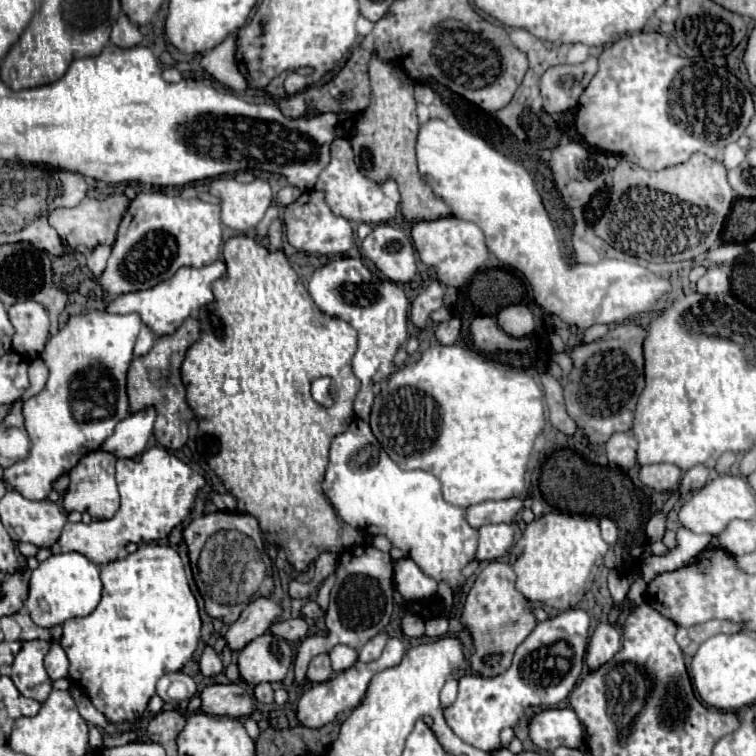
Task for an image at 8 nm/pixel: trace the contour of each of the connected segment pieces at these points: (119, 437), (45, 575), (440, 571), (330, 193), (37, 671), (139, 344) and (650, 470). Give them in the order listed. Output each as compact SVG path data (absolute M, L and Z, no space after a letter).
M141 410L137 414L131 414L129 418L117 424L117 430L113 432L111 438L103 442L101 450L117 458L139 456L145 450L147 440L153 432L153 422L155 422L155 410Z
M79 552L53 554L45 562L41 562L39 568L31 572L29 598L25 606L33 622L50 631L55 626L61 626L69 618L91 614L101 600L101 592L103 592L103 584L99 578L97 564L93 564L89 558L85 558Z
M355 418L345 432L337 434L331 440L331 454L329 464L323 480L323 492L327 494L329 502L333 504L335 512L353 528L365 530L367 534L383 534L387 536L395 548L403 550L409 558L425 570L431 578L447 582L453 590L459 590L465 584L461 576L461 568L475 558L477 550L477 530L473 530L465 522L465 510L453 504L447 504L441 496L441 482L425 470L401 470L381 448L377 438L373 436L369 422Z
M335 138L331 146L331 160L321 170L319 180L315 184L317 190L325 190L325 200L329 202L329 208L333 214L343 216L351 222L365 222L365 224L389 224L397 220L399 214L399 190L395 180L385 180L383 184L377 184L363 176L353 160L353 150L347 138Z
M29 640L23 642L19 654L13 662L11 680L17 686L17 690L33 700L45 702L45 698L51 692L51 680L45 672L45 656L51 648L49 640Z
M141 326L141 332L139 332L139 336L137 336L137 342L135 342L133 354L135 354L135 356L145 356L145 354L151 350L153 342L155 342L155 338L153 338L151 330L149 330L147 326Z
M651 464L643 466L639 478L645 486L655 490L675 490L681 482L681 470L675 464Z

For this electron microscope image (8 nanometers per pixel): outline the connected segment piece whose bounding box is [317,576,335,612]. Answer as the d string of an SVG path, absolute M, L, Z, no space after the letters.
M329 576L329 578L321 584L321 588L319 588L319 592L317 592L317 604L319 604L319 608L321 608L323 612L325 612L325 608L327 608L327 602L329 602L329 590L331 590L333 582L335 582L335 576Z

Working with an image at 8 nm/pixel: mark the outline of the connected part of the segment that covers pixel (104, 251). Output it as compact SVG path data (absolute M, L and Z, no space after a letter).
M97 244L89 254L87 254L87 264L89 268L105 268L105 260L109 258L111 246L107 244Z

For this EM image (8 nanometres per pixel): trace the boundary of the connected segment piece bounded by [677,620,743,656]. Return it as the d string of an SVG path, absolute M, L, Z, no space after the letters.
M709 620L691 628L677 628L677 644L683 650L683 654L693 656L697 648L711 636L715 634L733 634L743 630L743 626L737 626L735 622L725 622L725 620Z

